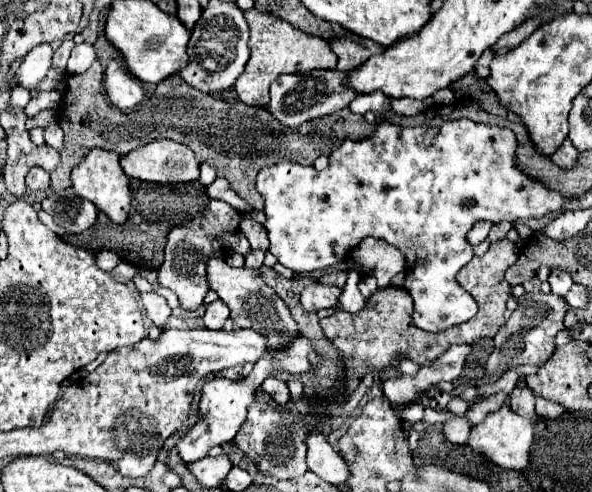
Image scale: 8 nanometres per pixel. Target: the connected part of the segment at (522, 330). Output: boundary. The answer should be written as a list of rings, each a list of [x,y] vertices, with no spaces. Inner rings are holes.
[[[527,292],[519,298],[519,306],[511,314],[511,318],[505,322],[505,326],[499,328],[495,340],[495,350],[491,358],[485,364],[485,372],[497,372],[507,370],[509,366],[519,364],[539,364],[545,362],[553,350],[555,350],[555,334],[565,328],[563,326],[563,314],[567,312],[565,300],[561,300],[555,294],[543,294],[543,292]]]

